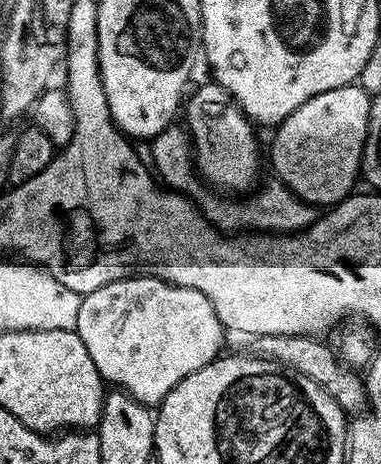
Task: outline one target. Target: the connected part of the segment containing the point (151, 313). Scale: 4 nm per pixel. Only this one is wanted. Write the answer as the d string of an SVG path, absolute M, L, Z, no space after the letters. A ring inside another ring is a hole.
M133 275L100 285L100 289L83 295L76 330L102 380L126 391L137 403L151 409L161 405L164 397L168 397L184 377L196 373L196 369L204 369L204 365L219 358L223 350L224 328L220 317L216 317L216 309L212 309L212 301L208 301L200 289L169 283L154 275Z

